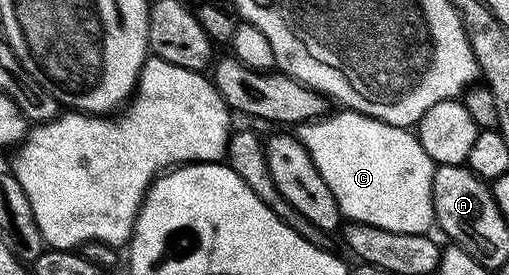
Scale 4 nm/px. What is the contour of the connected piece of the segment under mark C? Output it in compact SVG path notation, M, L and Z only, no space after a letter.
M359 112L339 113L299 125L296 135L332 190L343 217L390 233L429 235L437 223L434 180L438 166L417 135Z

